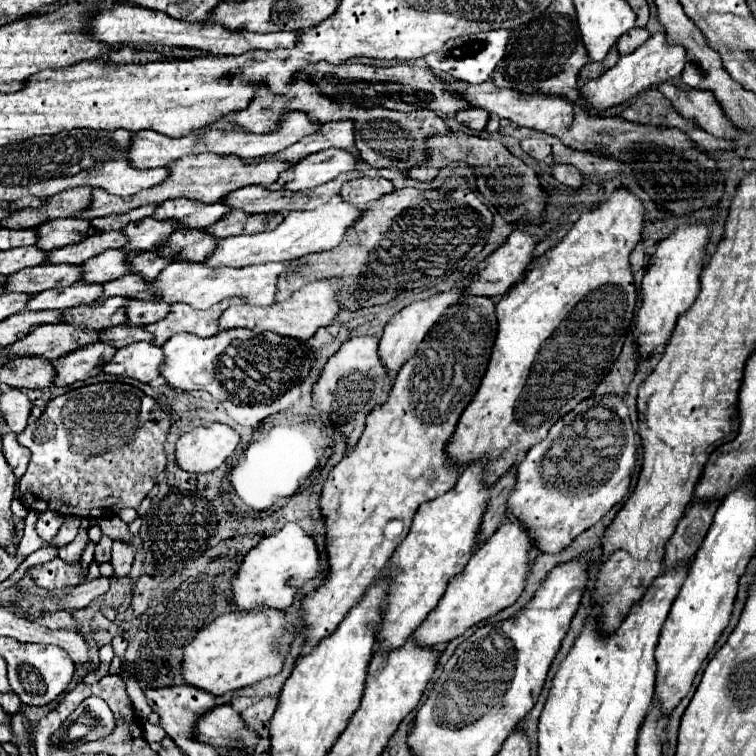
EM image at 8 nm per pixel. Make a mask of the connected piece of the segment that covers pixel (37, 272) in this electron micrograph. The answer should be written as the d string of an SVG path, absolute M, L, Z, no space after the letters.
M40 264L36 268L24 268L24 272L14 272L6 276L4 292L28 292L34 296L50 288L66 288L80 280L80 266L70 264Z

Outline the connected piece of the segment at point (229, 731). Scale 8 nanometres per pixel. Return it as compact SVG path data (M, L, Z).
M228 704L212 708L212 712L200 716L192 736L210 746L240 746L248 750L254 750L260 740L252 728L244 726L240 714L234 712Z

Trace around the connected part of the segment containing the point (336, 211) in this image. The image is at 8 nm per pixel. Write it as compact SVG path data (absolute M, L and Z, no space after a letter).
M344 200L338 202L326 202L318 206L316 210L308 212L290 212L284 222L272 230L272 232L262 232L262 234L252 234L252 236L232 236L220 240L216 246L216 252L204 260L208 266L228 266L228 268L244 268L248 264L266 264L266 262L288 262L296 260L314 252L324 252L336 248L342 238L346 228L350 228L358 218L360 210Z

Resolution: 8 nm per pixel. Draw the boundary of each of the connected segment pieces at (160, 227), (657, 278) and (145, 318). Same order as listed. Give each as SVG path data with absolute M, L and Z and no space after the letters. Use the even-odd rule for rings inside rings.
M144 218L140 222L128 224L122 232L128 236L128 248L122 248L124 252L142 252L142 250L152 250L154 246L162 244L168 240L168 236L178 230L174 220L154 220L154 218Z
M680 226L670 238L658 244L654 256L650 258L648 270L642 280L642 304L636 314L634 326L634 338L638 344L640 358L664 346L674 332L678 316L684 314L690 304L694 304L700 292L700 272L704 268L708 236L710 232L706 226Z
M130 300L128 302L128 320L126 324L152 324L156 320L162 320L170 310L170 304L166 302L140 302L140 300Z

